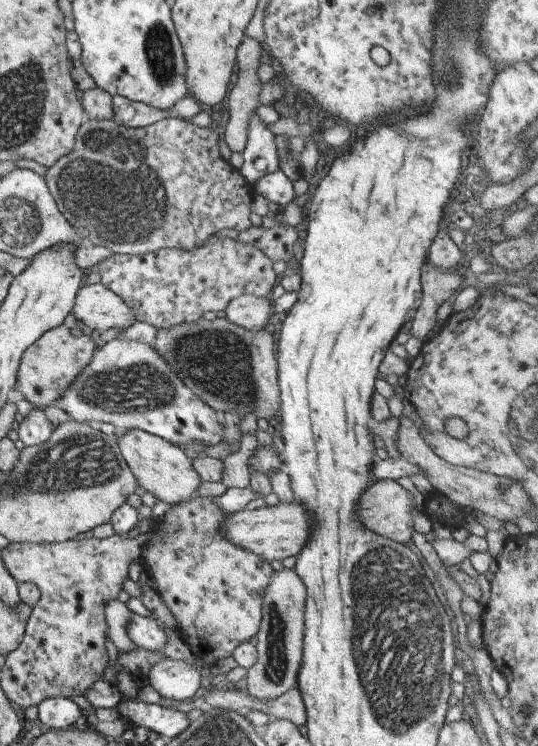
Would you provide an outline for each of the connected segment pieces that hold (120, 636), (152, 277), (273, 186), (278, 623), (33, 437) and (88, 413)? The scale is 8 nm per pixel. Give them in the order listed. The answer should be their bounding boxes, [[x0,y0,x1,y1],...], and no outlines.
[[103,598,135,653],[98,235,276,329],[252,168,294,210],[244,569,306,701],[14,407,54,446],[56,339,222,446]]

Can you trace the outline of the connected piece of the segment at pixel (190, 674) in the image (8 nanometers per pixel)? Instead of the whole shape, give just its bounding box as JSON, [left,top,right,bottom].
[148,656,204,703]

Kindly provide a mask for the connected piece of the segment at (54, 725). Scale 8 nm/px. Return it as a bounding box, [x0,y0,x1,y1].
[36,697,80,730]

